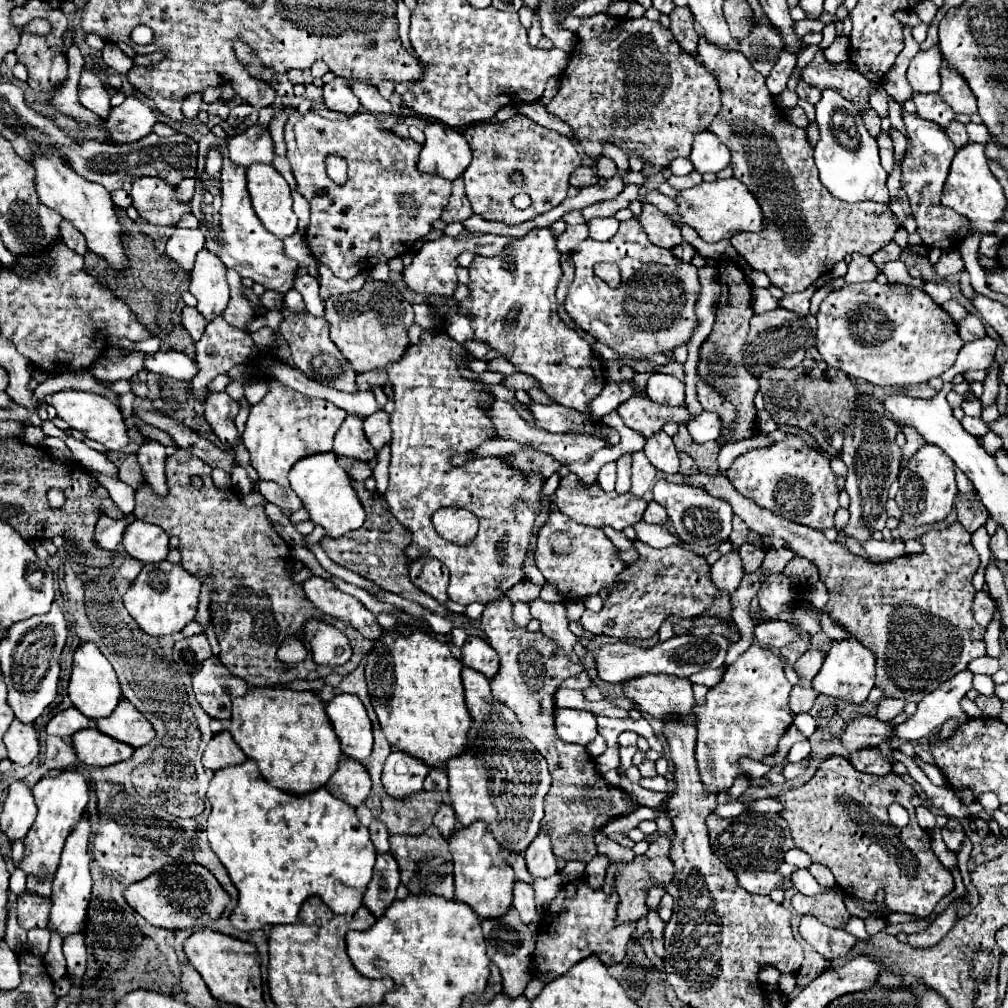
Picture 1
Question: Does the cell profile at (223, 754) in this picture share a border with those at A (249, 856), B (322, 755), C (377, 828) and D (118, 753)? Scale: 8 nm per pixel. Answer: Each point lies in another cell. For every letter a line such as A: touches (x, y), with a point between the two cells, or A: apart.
A: touches (231, 764)
B: touches (236, 742)
C: apart
D: apart

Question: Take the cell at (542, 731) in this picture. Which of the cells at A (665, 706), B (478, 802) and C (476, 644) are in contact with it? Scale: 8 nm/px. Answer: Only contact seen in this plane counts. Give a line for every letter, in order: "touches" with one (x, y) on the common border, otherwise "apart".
A: apart
B: touches (523, 735)
C: touches (498, 657)

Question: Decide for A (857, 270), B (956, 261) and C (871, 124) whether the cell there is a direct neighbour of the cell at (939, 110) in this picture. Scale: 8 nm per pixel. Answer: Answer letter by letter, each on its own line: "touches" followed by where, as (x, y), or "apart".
A: apart
B: apart
C: apart

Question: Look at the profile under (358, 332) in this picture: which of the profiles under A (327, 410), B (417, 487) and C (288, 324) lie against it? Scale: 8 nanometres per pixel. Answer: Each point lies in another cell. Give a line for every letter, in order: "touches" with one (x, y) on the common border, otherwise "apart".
A: apart
B: touches (399, 357)
C: touches (346, 358)

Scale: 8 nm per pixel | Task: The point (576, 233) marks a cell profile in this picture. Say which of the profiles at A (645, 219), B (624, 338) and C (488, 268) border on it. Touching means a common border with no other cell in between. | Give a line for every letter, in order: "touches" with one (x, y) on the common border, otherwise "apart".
A: apart
B: touches (579, 244)
C: touches (556, 247)

